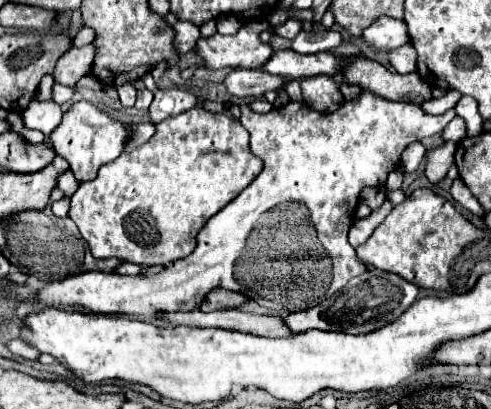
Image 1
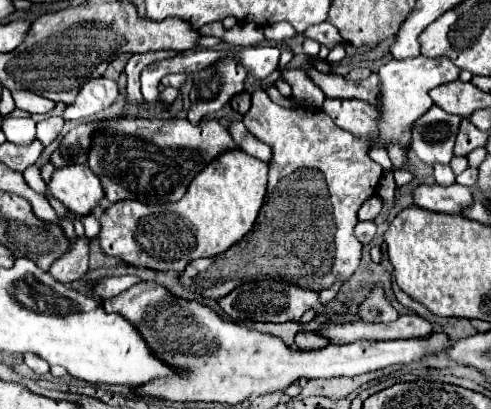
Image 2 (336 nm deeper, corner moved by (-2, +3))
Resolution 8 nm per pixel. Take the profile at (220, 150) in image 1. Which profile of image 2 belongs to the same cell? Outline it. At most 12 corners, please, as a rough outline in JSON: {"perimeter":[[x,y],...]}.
{"perimeter":[[222,152],[182,200],[110,204],[100,248],[182,272],[252,228],[266,162]]}

